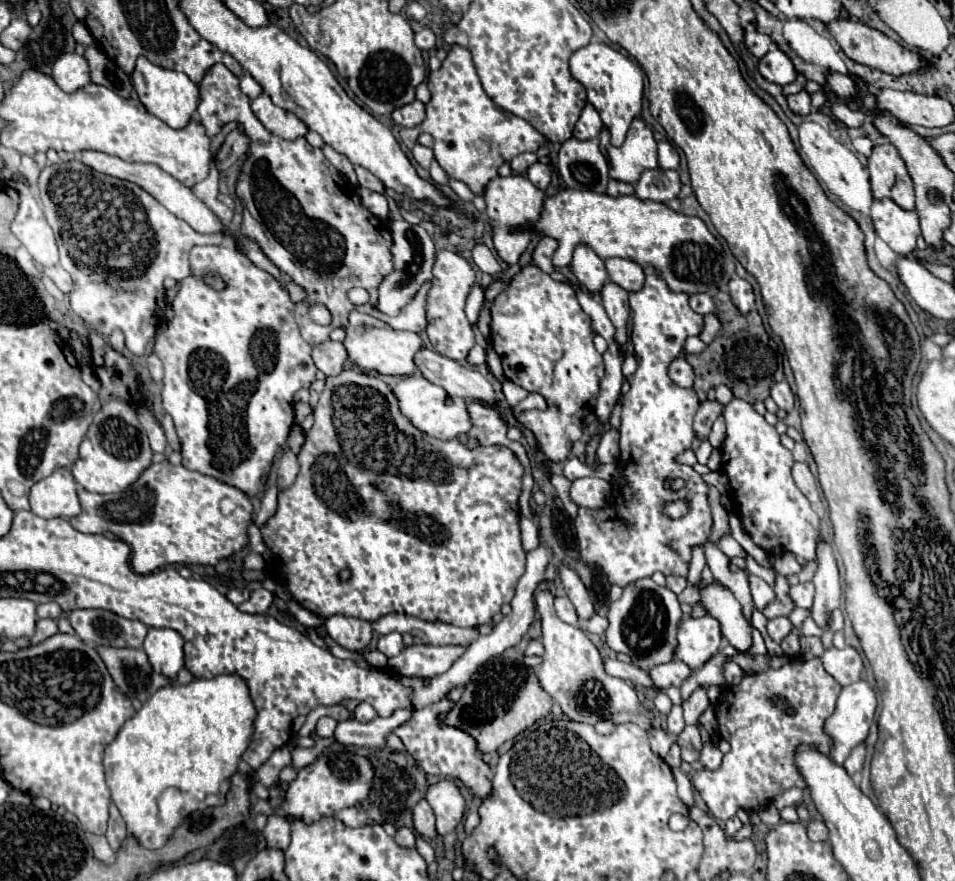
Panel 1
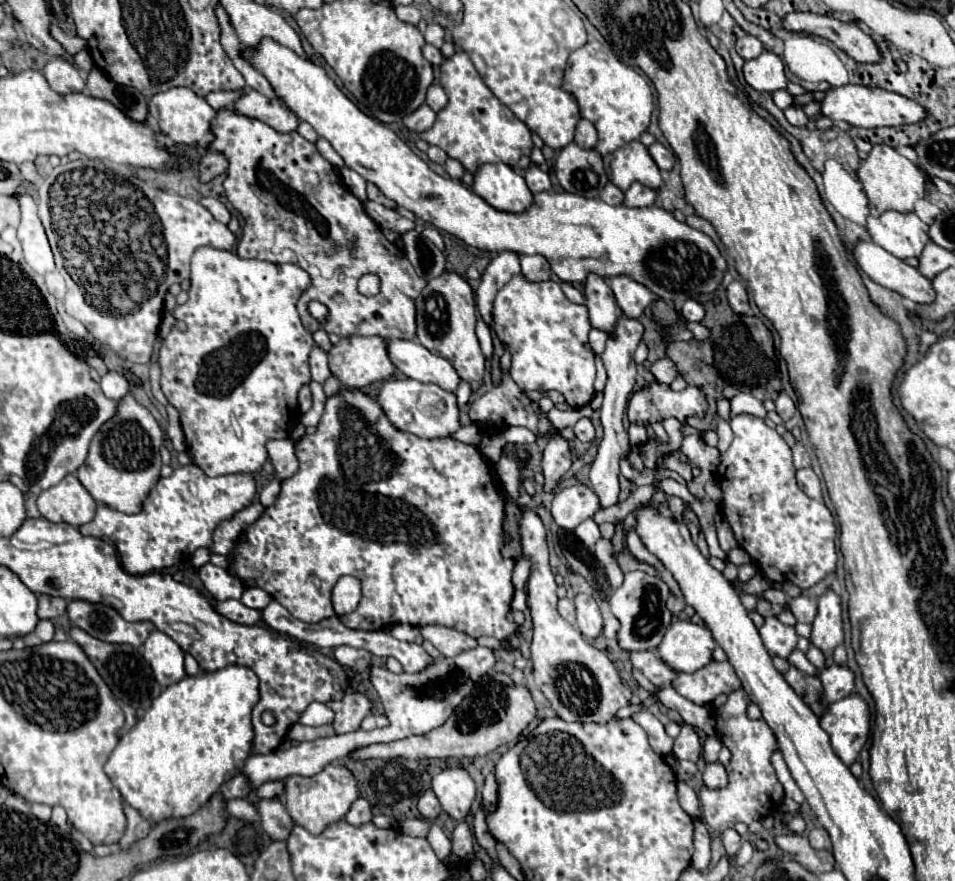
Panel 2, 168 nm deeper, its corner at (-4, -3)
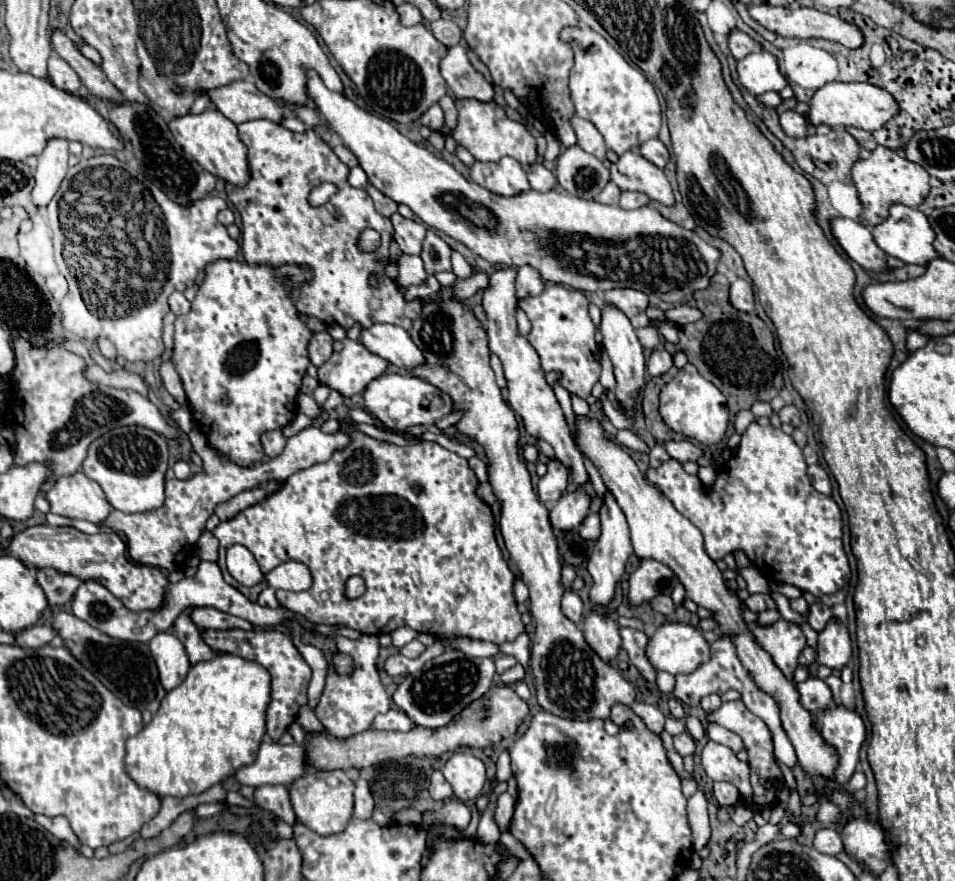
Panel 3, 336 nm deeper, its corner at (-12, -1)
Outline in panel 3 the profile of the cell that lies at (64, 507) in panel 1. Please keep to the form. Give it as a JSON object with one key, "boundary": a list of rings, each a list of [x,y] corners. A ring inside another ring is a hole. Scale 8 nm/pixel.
{"boundary":[[[80,471],[72,477],[58,479],[56,485],[46,493],[46,499],[52,513],[70,519],[100,523],[112,511],[112,505],[106,501],[102,487]]]}

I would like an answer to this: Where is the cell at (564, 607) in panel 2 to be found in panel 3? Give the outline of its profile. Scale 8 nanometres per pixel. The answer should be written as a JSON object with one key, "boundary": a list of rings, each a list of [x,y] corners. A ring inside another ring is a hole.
{"boundary":[[[566,591],[564,593],[564,597],[562,597],[562,613],[574,623],[582,621],[582,613],[584,613],[582,599],[574,591]]]}

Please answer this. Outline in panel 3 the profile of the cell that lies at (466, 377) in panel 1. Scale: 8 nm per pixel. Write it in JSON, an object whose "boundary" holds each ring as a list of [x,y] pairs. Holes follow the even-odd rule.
{"boundary":[[[372,325],[370,329],[362,329],[360,343],[368,351],[384,357],[386,361],[406,371],[426,363],[410,333],[398,325]]]}

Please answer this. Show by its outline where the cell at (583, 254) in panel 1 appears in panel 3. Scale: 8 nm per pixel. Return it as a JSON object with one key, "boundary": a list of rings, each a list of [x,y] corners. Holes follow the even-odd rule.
{"boundary":[[[604,305],[602,309],[602,321],[600,321],[600,333],[604,335],[604,347],[614,363],[614,375],[616,375],[616,399],[624,405],[624,411],[632,413],[634,409],[634,393],[644,385],[644,349],[636,337],[636,329],[630,325],[628,317],[614,305]]]}

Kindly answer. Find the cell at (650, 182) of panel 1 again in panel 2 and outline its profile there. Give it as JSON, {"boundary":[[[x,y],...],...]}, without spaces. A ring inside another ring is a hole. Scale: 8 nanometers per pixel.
{"boundary":[[[634,183],[626,193],[624,193],[624,205],[626,207],[648,207],[656,199],[656,191],[648,189],[640,183]]]}

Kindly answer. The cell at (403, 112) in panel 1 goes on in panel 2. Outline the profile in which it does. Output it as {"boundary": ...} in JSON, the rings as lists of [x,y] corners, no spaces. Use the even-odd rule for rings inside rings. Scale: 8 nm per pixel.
{"boundary":[[[424,103],[424,105],[420,105],[414,113],[410,113],[408,117],[404,117],[404,125],[406,125],[410,131],[422,133],[422,131],[428,131],[428,129],[434,125],[434,119],[436,119],[436,113]]]}

